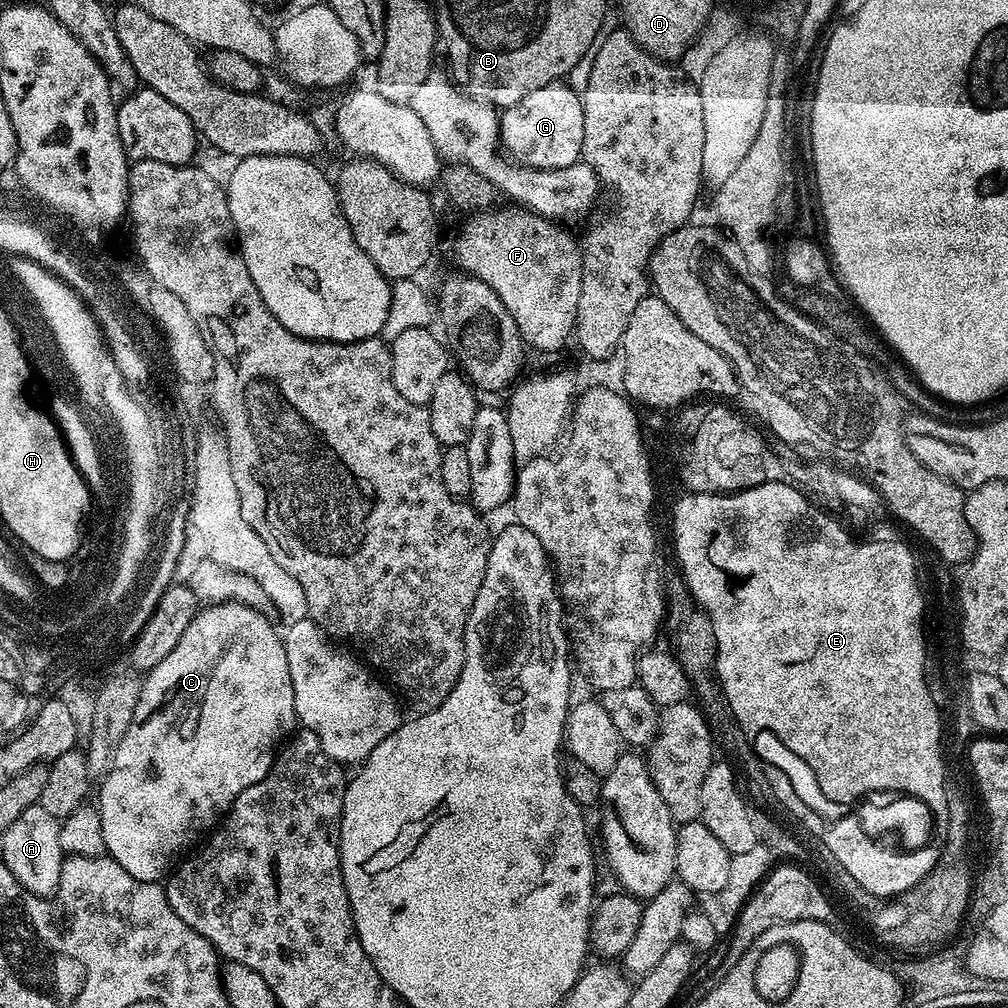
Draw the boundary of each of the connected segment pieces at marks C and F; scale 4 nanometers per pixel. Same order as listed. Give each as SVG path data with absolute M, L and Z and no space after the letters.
M212 602L210 604L212 605L209 608L201 607L197 611L190 626L186 626L186 634L182 634L178 646L174 646L174 650L170 650L170 654L166 654L166 658L162 658L158 666L154 666L147 672L130 726L126 734L122 734L122 738L116 743L111 765L101 779L105 780L100 784L98 811L101 818L104 851L118 862L118 866L122 866L122 870L126 870L126 874L134 874L134 878L139 880L159 881L161 879L159 876L173 867L172 859L183 848L190 847L200 835L203 837L232 807L238 794L242 794L242 790L262 782L262 778L266 778L266 774L272 771L272 761L278 755L277 749L293 735L298 724L294 706L294 686L290 682L290 666L286 662L286 650L281 633L272 629L274 628L273 621L268 620L243 602Z
M510 207L477 212L465 219L468 221L464 224L464 232L458 233L452 244L456 264L460 267L457 269L486 282L486 286L502 298L502 306L510 310L510 318L514 318L514 326L518 326L518 334L529 349L556 352L570 340L576 326L578 297L582 295L582 244L564 229L567 227L525 207Z

